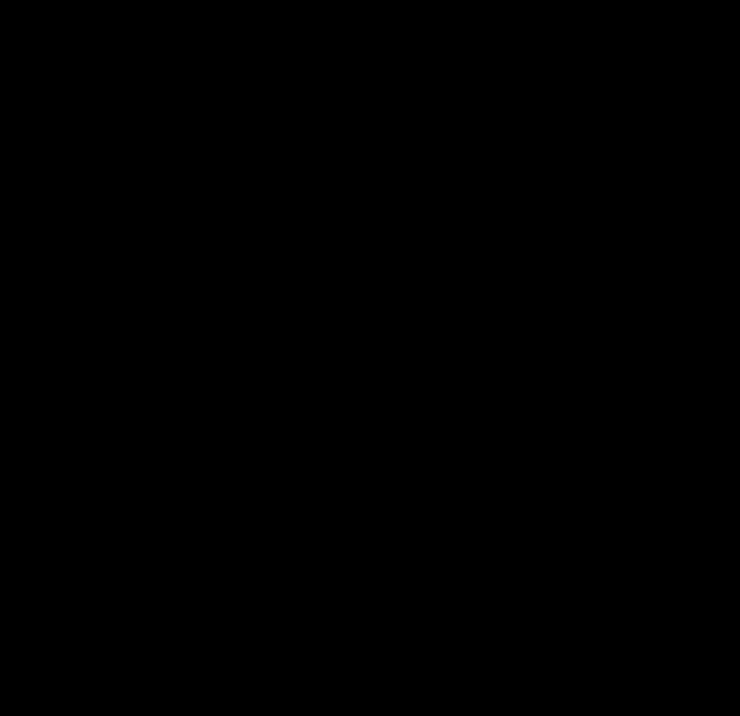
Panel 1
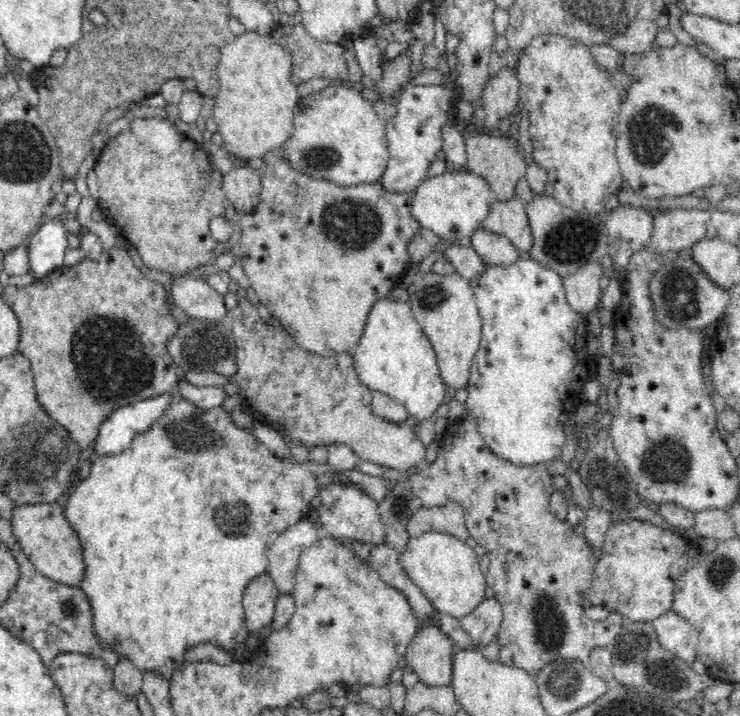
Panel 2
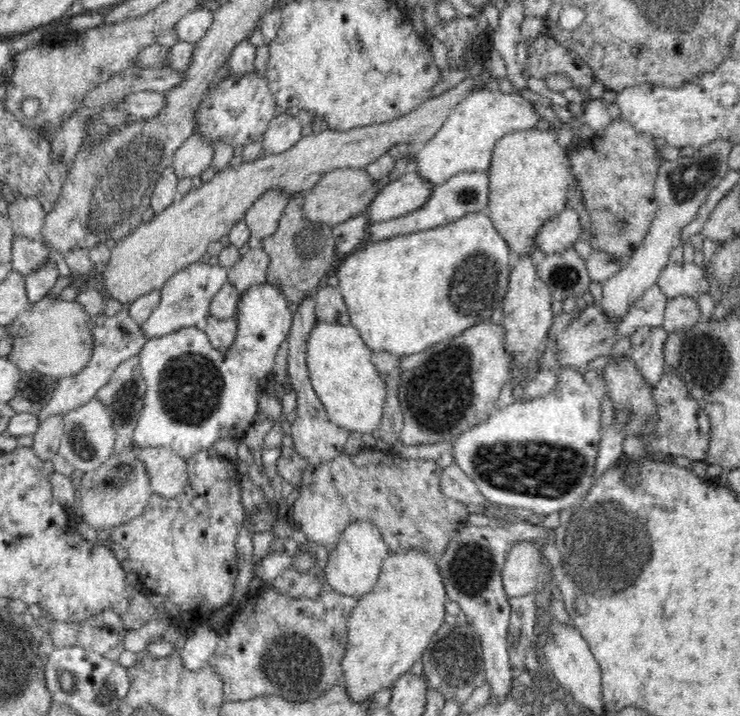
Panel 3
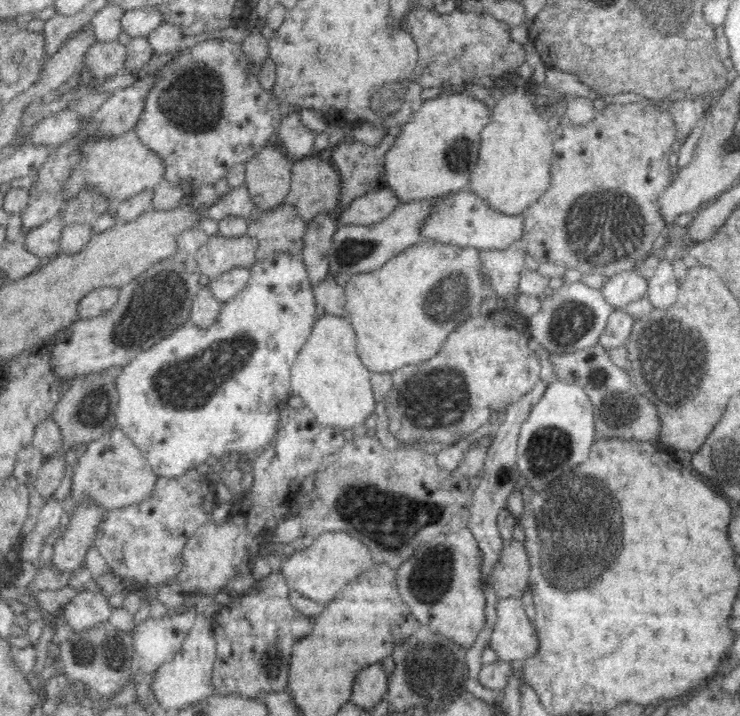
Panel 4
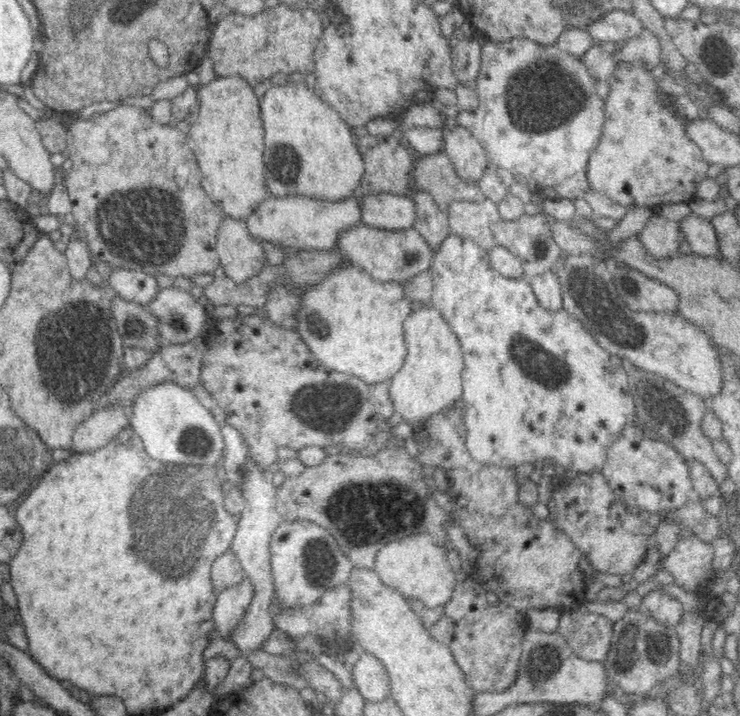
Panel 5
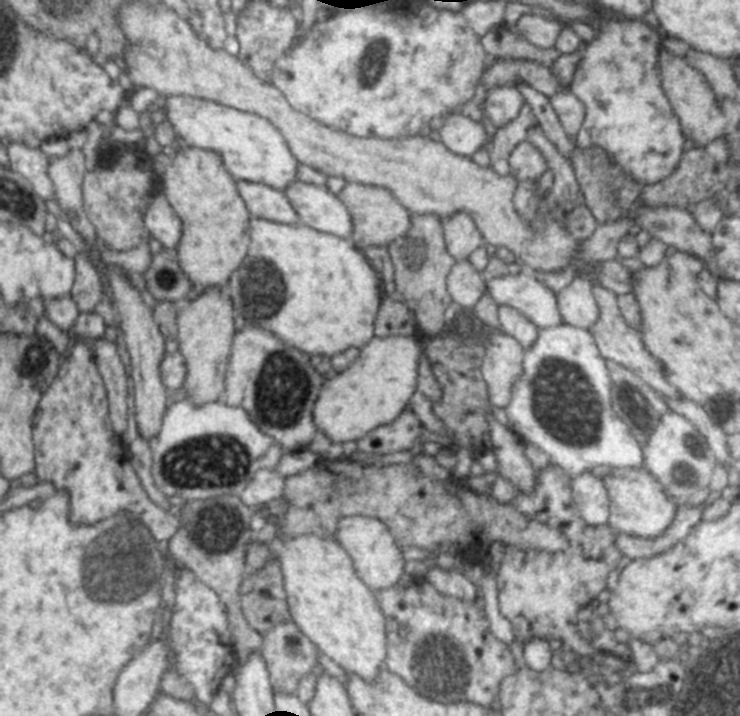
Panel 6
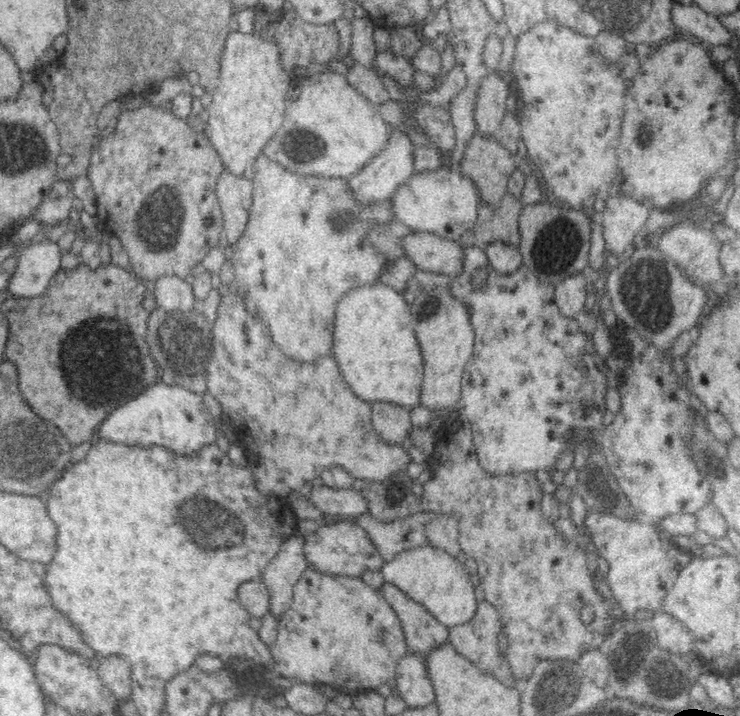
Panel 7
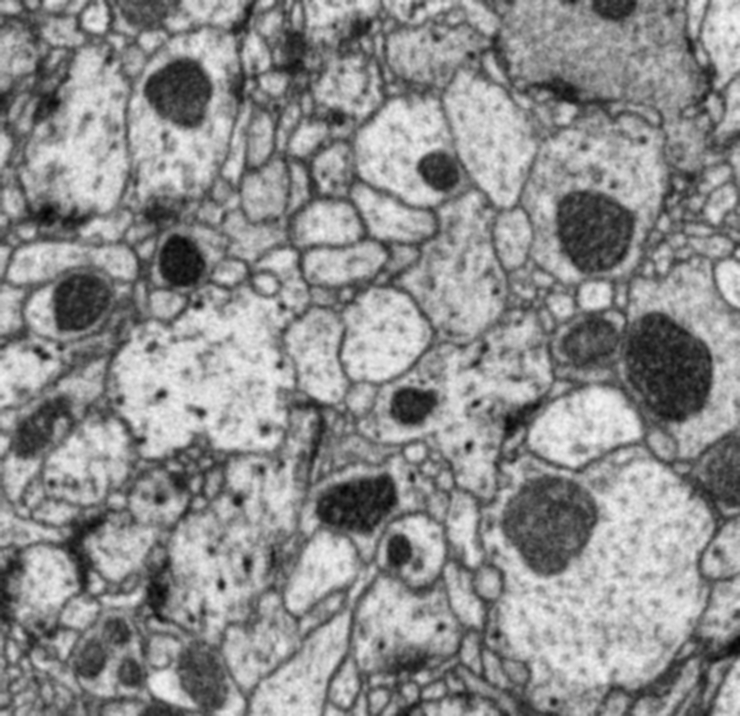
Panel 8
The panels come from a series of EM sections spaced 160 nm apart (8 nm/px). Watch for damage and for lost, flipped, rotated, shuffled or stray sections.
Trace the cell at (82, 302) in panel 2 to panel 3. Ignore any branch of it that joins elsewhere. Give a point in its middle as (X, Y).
(737, 373)

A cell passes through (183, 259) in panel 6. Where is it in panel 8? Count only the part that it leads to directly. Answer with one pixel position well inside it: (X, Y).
(493, 136)

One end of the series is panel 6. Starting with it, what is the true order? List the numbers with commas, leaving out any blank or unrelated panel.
6, 3, 4, 5, 8, 7, 2

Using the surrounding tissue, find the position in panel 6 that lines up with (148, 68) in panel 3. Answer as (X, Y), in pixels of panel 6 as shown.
(596, 81)

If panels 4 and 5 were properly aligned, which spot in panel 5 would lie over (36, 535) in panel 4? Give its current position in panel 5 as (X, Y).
(711, 528)

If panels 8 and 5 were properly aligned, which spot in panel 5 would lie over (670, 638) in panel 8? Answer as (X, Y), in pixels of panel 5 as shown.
(59, 624)

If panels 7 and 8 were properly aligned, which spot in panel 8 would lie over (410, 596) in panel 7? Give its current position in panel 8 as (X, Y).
(336, 584)

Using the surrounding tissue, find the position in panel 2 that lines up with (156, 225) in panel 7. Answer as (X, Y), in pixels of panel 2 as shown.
(157, 227)

